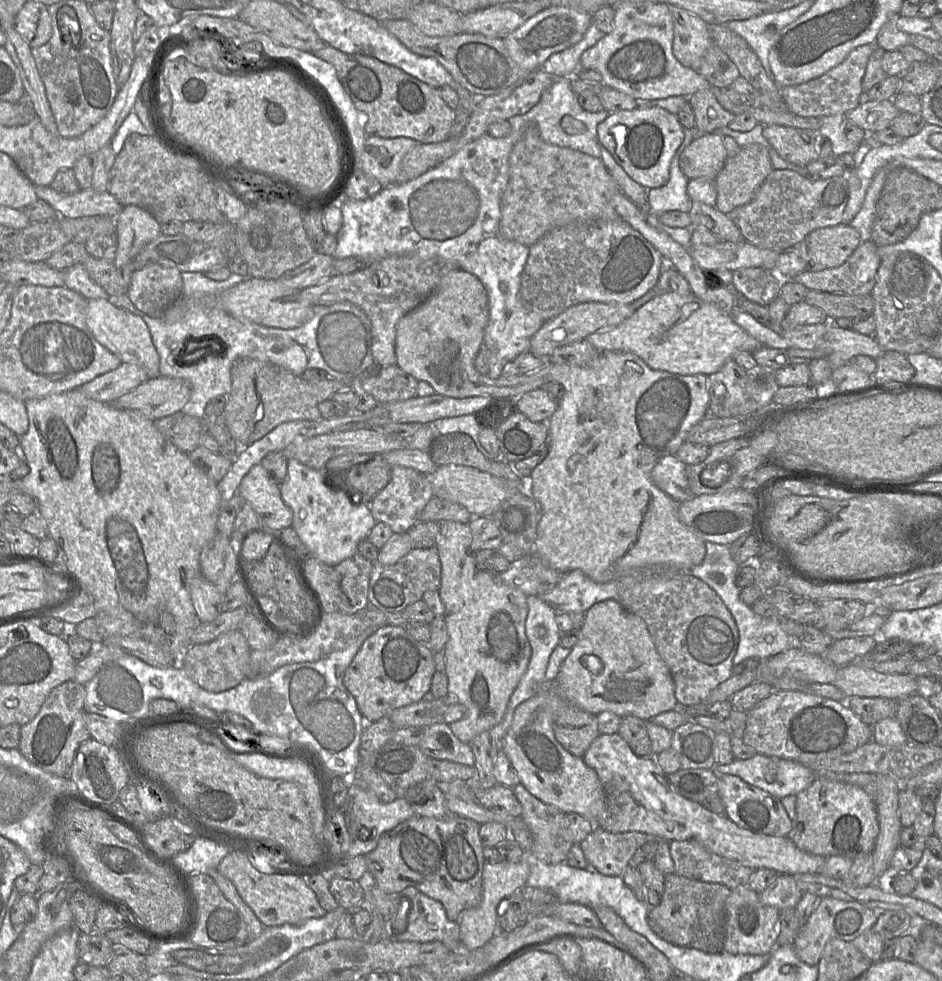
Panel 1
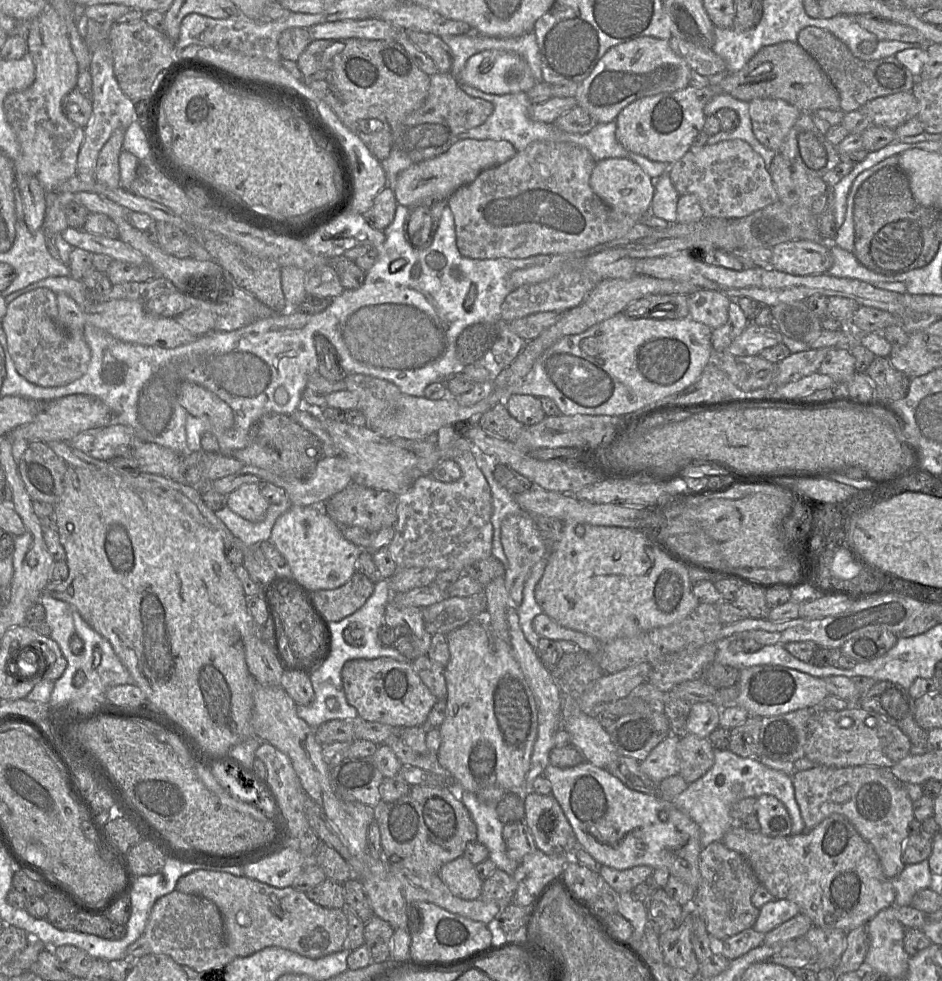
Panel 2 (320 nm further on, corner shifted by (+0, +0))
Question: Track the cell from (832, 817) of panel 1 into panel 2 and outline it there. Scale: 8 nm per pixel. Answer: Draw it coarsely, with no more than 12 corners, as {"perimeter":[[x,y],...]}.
{"perimeter":[[841,814],[722,842],[775,899],[848,933],[892,906],[873,846]]}

